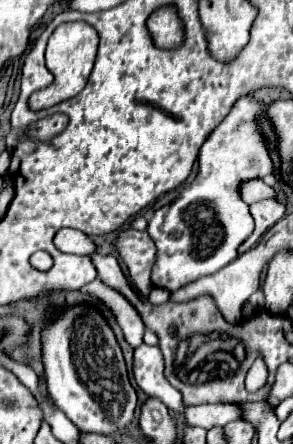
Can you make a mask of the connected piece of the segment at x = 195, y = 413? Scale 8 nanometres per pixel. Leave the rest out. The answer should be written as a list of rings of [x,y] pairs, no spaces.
[[[202,404],[186,408],[186,420],[190,426],[206,426],[218,424],[224,426],[232,420],[242,418],[242,408],[234,408],[234,404]]]

